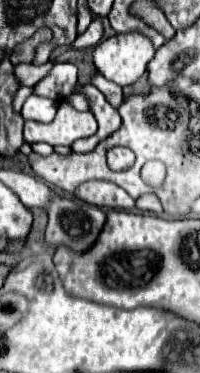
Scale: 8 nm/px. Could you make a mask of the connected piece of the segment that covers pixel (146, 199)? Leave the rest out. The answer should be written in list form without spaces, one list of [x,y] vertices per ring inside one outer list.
[[[142,194],[142,196],[136,200],[136,208],[138,208],[138,210],[142,210],[142,212],[154,212],[154,214],[162,214],[160,200],[158,200],[154,194]]]

